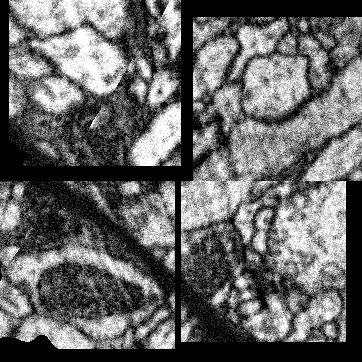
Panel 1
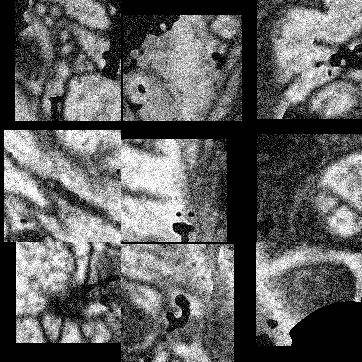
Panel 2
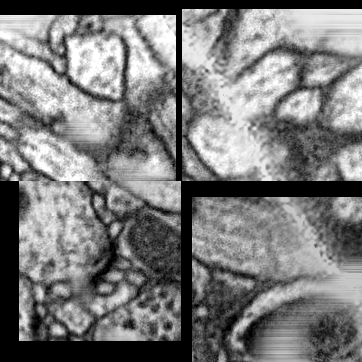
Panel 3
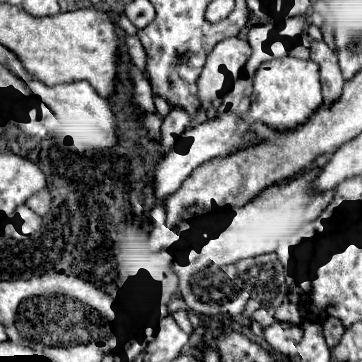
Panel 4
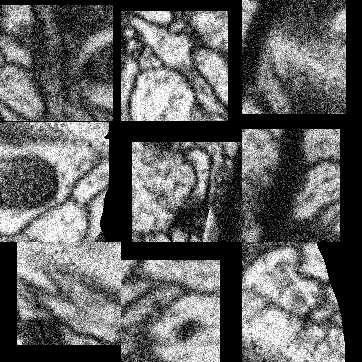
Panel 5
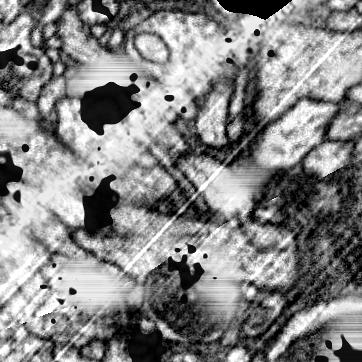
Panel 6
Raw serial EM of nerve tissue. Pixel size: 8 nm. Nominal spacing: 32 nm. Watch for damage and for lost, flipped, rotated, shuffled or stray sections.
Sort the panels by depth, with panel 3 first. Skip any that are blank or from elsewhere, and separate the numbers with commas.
3, 6, 1, 4, 2, 5

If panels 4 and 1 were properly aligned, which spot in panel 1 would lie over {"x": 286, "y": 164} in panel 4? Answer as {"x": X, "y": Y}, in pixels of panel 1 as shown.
{"x": 276, "y": 163}

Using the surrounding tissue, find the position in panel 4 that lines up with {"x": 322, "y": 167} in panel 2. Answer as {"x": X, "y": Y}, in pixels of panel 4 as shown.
{"x": 46, "y": 169}

